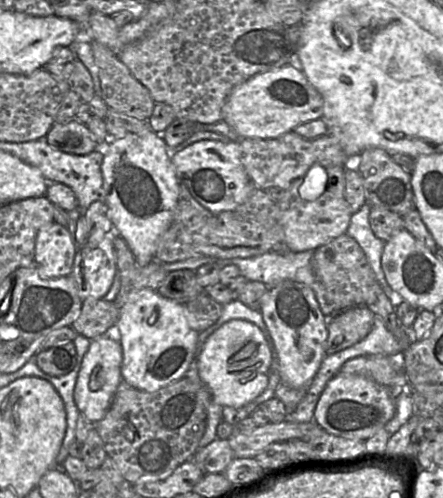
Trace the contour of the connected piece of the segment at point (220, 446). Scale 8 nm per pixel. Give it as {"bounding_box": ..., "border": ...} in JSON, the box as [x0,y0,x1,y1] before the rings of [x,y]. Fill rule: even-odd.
{"bounding_box":[190,439,234,474],"border":[[[215,439],[204,448],[199,448],[190,460],[204,474],[223,473],[234,459],[233,451],[227,439]]]}

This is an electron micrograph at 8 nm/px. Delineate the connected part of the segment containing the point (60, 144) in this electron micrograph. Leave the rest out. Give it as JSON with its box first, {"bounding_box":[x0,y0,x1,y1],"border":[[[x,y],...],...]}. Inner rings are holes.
{"bounding_box":[45,119,99,155],"border":[[[75,119],[54,123],[45,140],[50,146],[74,155],[86,155],[99,147],[87,125]]]}

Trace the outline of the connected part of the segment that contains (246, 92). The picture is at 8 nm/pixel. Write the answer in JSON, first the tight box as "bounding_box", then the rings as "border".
{"bounding_box":[222,64,323,138],"border":[[[290,64],[256,74],[237,85],[222,109],[222,120],[241,138],[277,138],[302,123],[322,118],[323,98],[301,70]]]}

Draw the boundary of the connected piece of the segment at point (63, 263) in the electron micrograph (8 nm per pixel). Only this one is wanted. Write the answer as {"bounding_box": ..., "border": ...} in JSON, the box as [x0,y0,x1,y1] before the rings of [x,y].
{"bounding_box":[34,221,78,278],"border":[[[53,221],[40,228],[34,254],[34,264],[40,276],[57,278],[71,275],[78,249],[68,227]]]}

